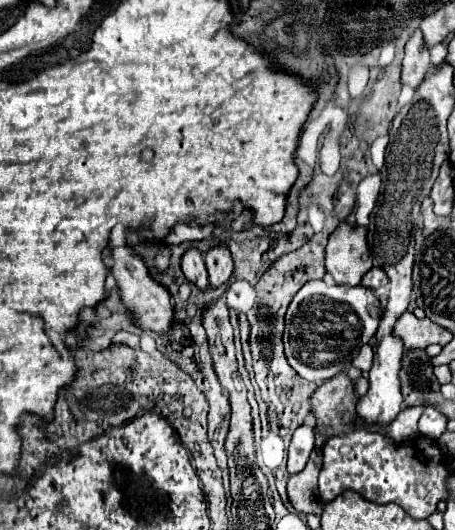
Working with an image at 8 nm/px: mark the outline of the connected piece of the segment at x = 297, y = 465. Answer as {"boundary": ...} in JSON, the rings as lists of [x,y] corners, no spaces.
{"boundary":[[[302,424],[294,432],[290,448],[288,448],[288,472],[290,474],[296,474],[296,472],[304,470],[312,448],[314,448],[314,430],[312,430],[312,426]]]}

